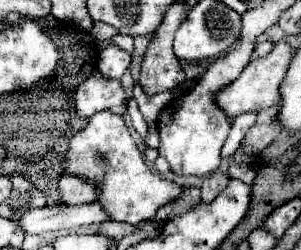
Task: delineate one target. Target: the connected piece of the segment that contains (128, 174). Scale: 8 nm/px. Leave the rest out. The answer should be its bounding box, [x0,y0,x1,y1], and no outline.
[62,110,180,224]

